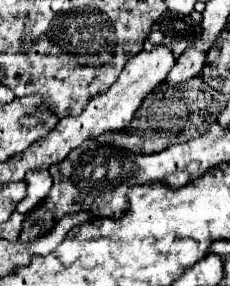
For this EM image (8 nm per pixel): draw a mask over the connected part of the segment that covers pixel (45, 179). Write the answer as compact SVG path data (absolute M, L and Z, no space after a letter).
M27 173L25 183L27 183L27 195L23 201L17 203L19 213L29 213L49 193L53 179L49 173Z

